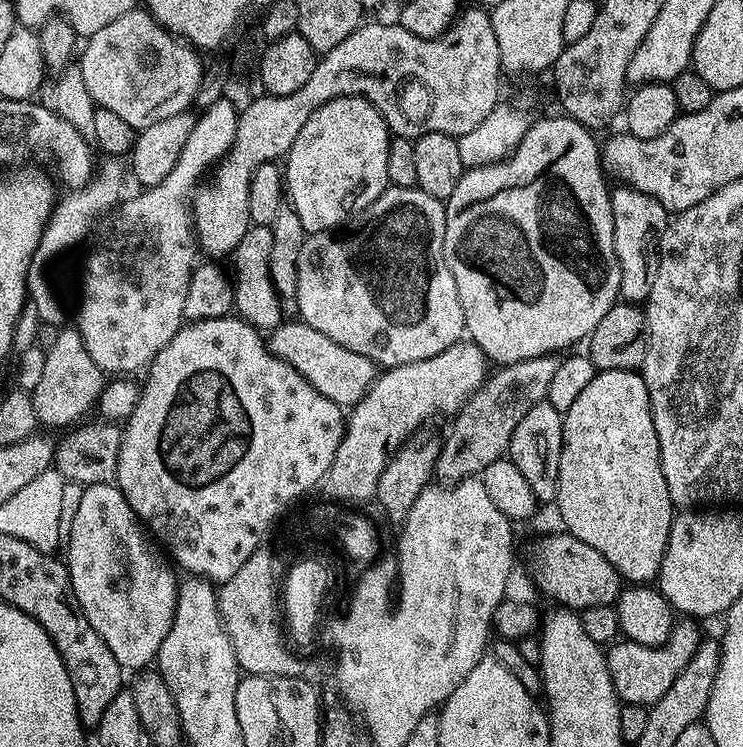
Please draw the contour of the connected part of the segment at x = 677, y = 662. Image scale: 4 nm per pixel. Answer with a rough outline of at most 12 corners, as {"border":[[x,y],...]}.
{"border":[[684,618],[662,646],[607,649],[614,690],[651,706],[674,686],[702,639]]}

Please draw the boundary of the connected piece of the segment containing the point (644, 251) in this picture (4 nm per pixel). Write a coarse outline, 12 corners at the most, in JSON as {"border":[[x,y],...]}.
{"border":[[613,187],[619,299],[643,305],[670,213]]}

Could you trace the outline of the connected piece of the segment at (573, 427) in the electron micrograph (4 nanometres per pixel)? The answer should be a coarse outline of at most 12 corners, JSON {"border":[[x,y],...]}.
{"border":[[639,371],[563,413],[554,508],[625,581],[660,574],[674,505]]}

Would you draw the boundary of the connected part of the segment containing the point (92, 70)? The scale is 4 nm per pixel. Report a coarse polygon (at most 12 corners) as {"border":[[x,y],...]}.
{"border":[[133,10],[87,37],[94,104],[137,130],[189,111],[201,53]]}

